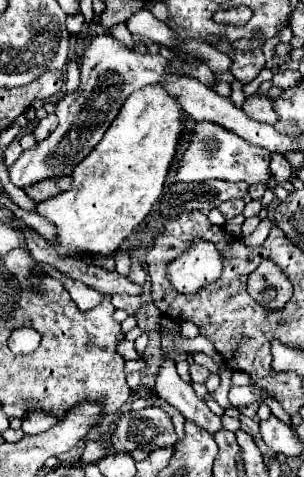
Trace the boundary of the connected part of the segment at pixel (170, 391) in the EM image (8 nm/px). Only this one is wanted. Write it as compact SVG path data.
M162 355L162 367L156 377L156 395L176 407L188 421L196 423L212 437L222 429L220 417L214 415L206 407L206 403L196 397L190 383L180 379L180 375L176 373L176 363L166 355Z

